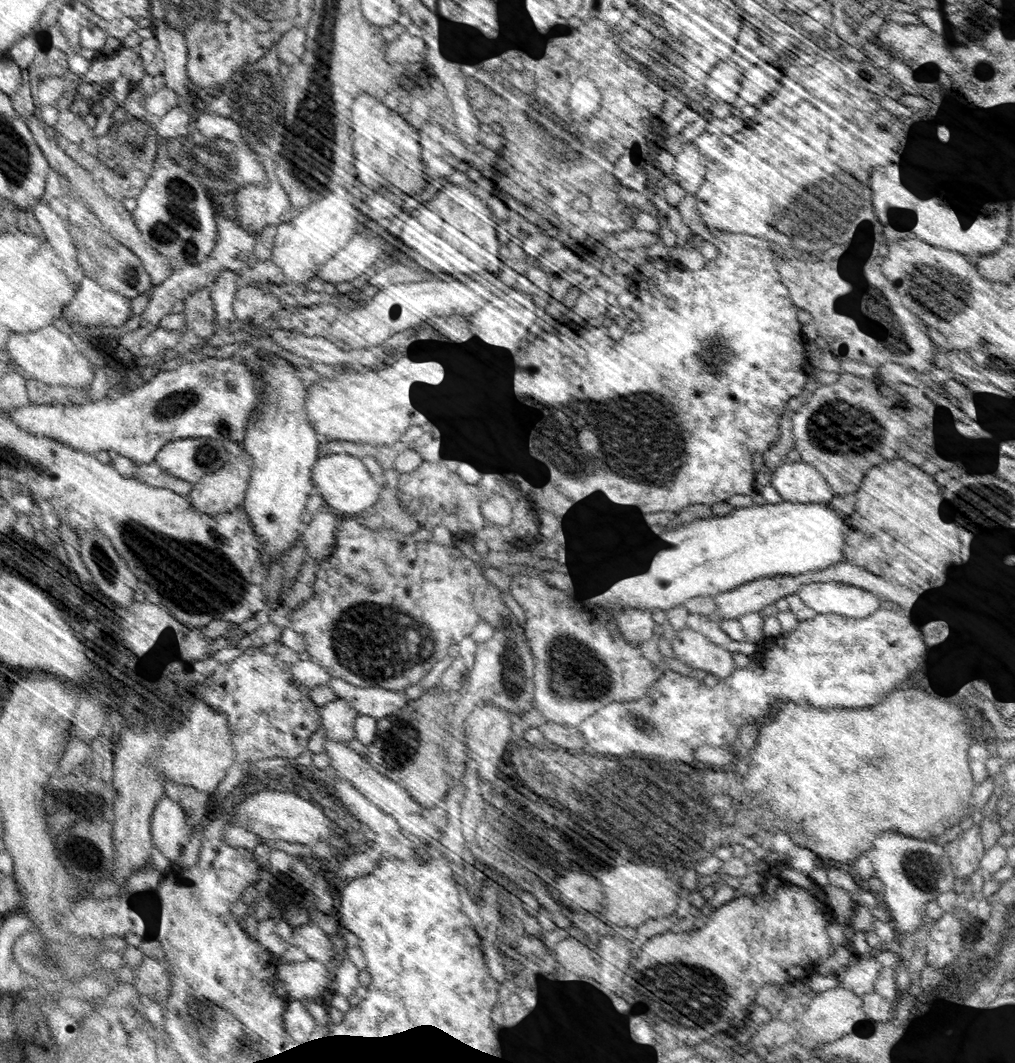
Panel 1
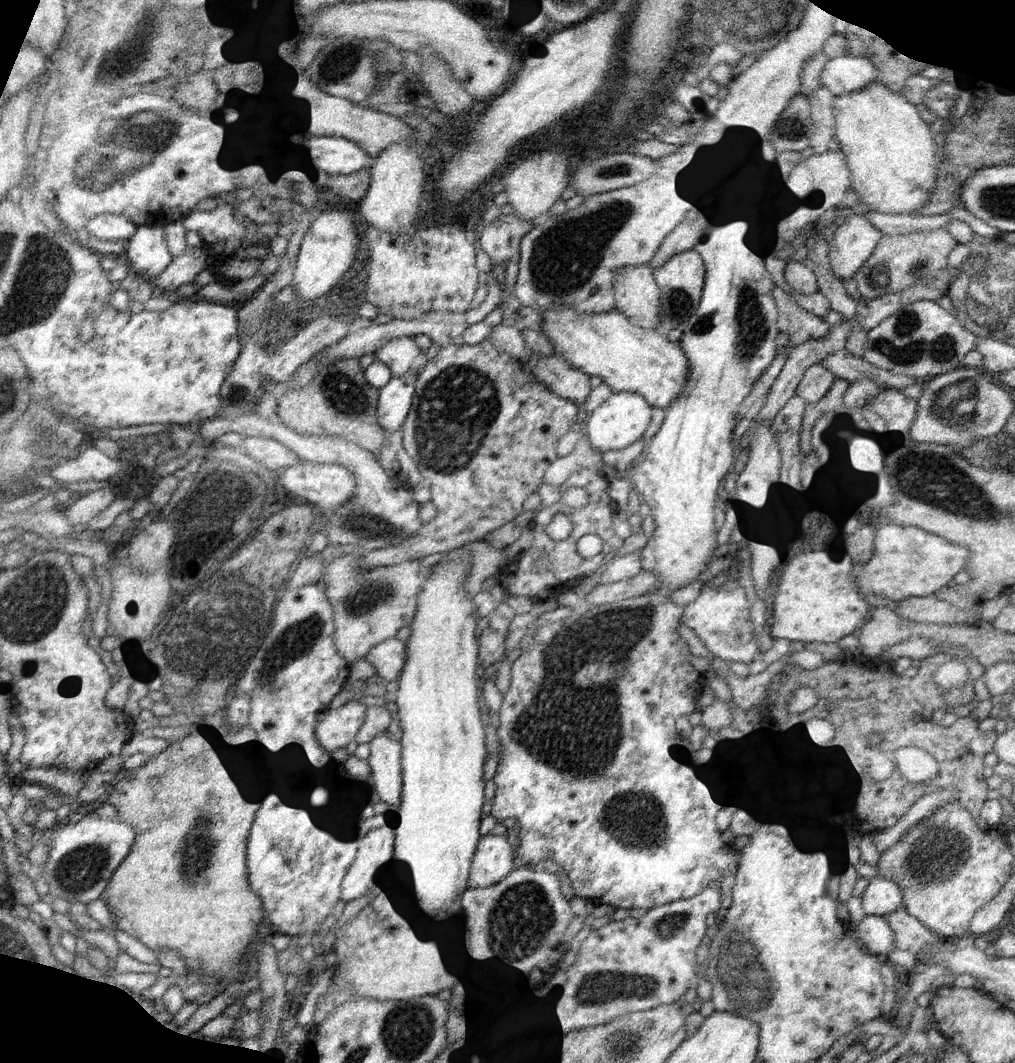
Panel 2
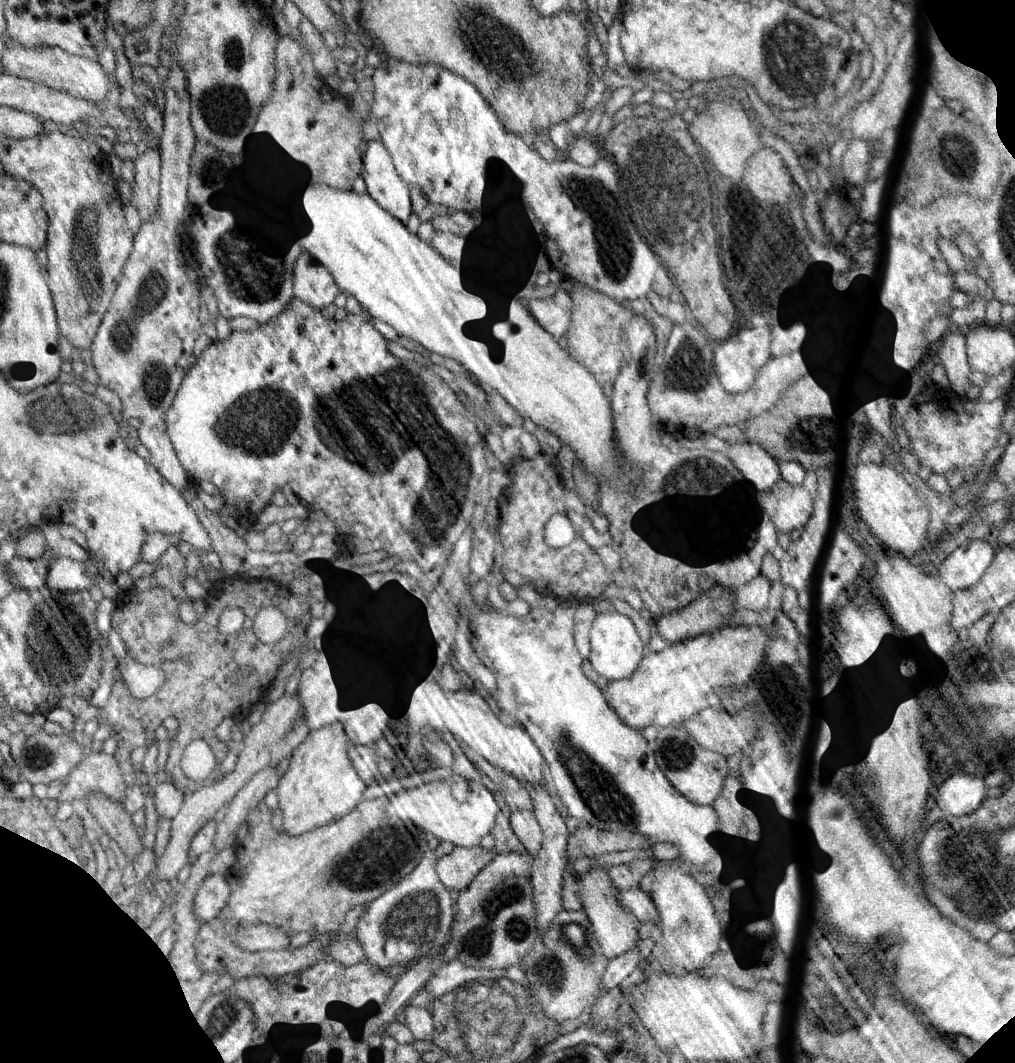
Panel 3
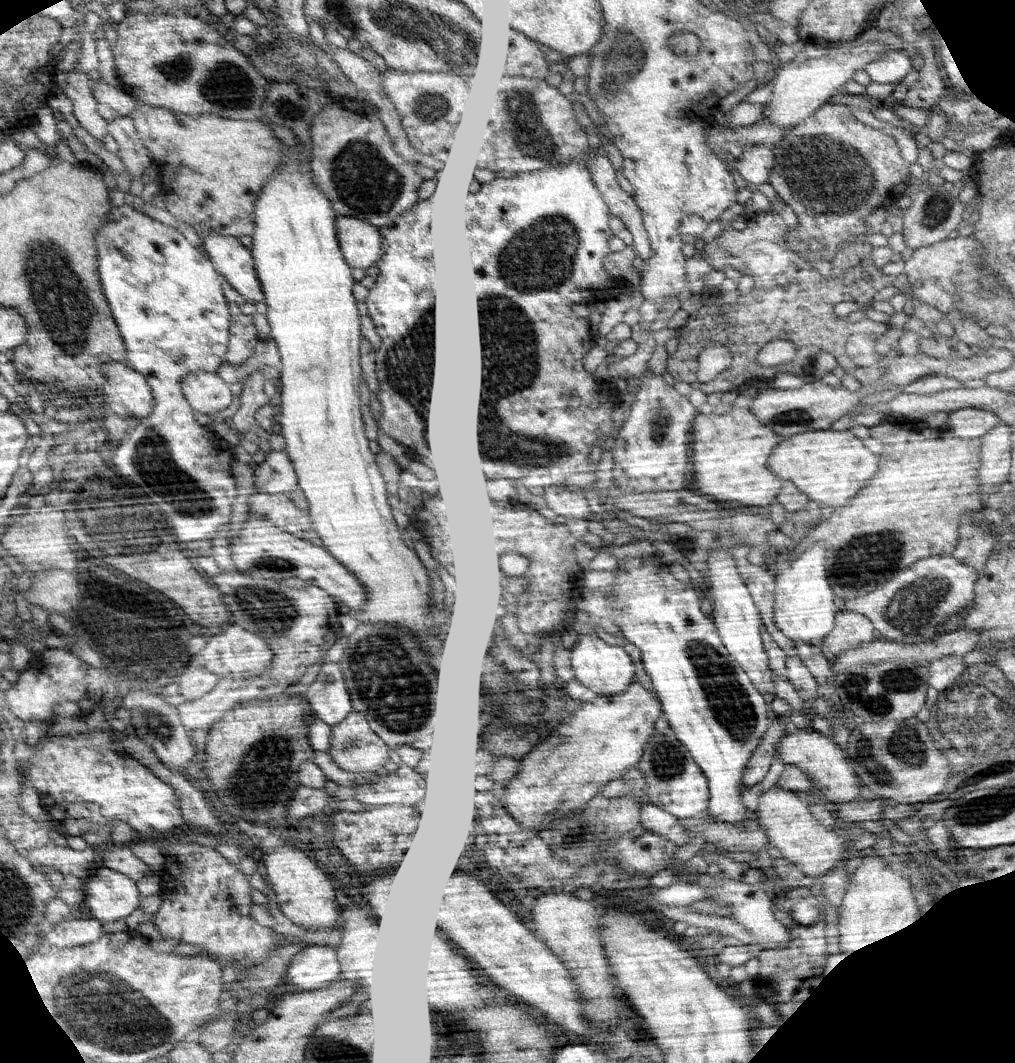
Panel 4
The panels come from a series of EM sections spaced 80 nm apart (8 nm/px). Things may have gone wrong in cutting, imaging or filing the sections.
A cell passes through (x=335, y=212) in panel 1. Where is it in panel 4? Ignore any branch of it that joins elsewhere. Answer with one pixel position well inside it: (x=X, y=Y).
(x=805, y=609)

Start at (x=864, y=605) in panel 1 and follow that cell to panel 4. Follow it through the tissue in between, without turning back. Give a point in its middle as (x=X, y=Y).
(x=232, y=261)

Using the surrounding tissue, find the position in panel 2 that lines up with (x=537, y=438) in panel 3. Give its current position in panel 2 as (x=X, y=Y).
(x=497, y=596)

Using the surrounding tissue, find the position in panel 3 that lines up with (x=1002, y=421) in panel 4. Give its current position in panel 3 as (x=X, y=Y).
(x=199, y=921)

